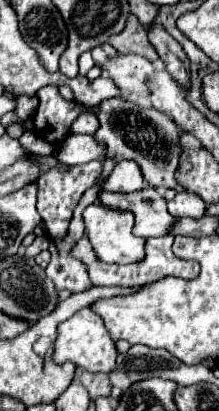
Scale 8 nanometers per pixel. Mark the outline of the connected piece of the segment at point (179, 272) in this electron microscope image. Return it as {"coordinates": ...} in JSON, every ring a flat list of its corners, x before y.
{"coordinates":[[173,235,151,237,151,239,145,241,145,257,141,261,135,261,135,263,129,263,129,265,117,265,117,263,103,263,101,259,97,259,97,255,93,253,93,247,89,247,89,239,79,239,71,247,71,257,75,257,77,261,81,261,87,267,87,273,89,273,89,279,91,279,93,285,135,287,135,285,151,283,153,279,161,279,165,275,177,275,177,277,183,277,183,279,197,277,199,275,199,263,177,257,171,251,171,245,173,245]]}

